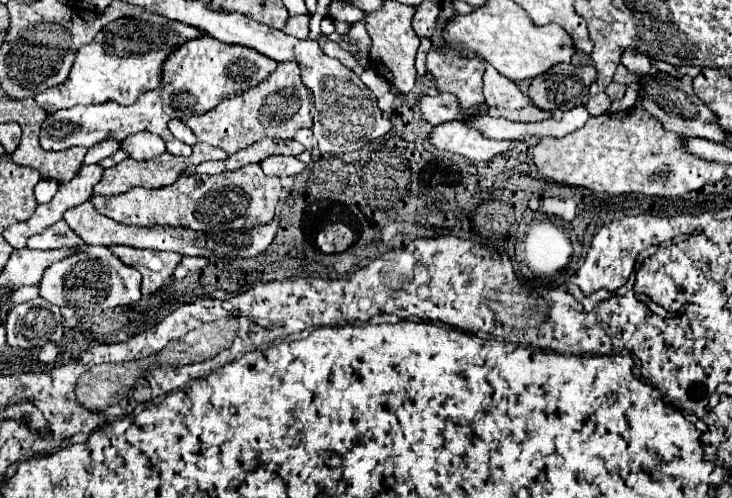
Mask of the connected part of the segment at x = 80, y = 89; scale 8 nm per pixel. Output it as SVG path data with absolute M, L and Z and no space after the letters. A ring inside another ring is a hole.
M153 12L139 14L139 30L133 20L111 22L109 26L105 26L105 32L99 32L95 36L93 42L77 50L75 66L71 68L69 78L63 84L35 96L35 102L47 114L53 114L61 108L73 108L77 104L103 104L109 100L129 106L139 98L139 94L151 92L161 86L163 64L167 56L175 52L175 48L179 48L179 44L201 36L205 36L205 32L199 32L199 28L177 24L175 20L167 20L165 16L155 16Z

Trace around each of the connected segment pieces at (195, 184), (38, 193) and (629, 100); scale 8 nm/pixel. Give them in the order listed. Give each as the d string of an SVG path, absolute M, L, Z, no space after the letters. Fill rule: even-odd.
M249 164L223 174L193 174L181 176L175 184L159 190L131 188L119 196L93 196L95 210L121 224L137 226L185 226L201 232L243 230L269 224L275 218L275 208L281 196L281 180L267 176L261 164Z
M45 178L39 180L37 186L35 186L35 198L37 198L37 202L39 202L39 204L41 204L41 202L49 202L49 200L55 196L57 186L59 186L57 180L45 180Z
M631 87L627 88L627 91L624 97L620 100L616 100L611 104L611 112L619 112L623 110L627 110L635 106L638 100L638 92L637 89L633 89Z

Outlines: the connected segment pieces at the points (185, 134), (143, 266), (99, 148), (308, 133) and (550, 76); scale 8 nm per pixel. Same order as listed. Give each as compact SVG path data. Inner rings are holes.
M174 118L168 123L168 128L173 136L187 145L193 147L196 143L196 137L192 130L180 118Z
M111 246L111 250L127 266L133 266L143 274L143 288L141 288L143 296L159 290L173 276L173 270L183 258L177 252L139 250L131 246Z
M113 138L101 140L101 142L97 142L95 146L91 146L91 148L87 150L87 156L85 156L85 160L83 160L83 166L87 166L87 164L97 164L97 162L103 160L105 156L113 156L117 150L119 150L119 142L117 142L117 140L113 140Z
M303 128L303 130L299 130L299 132L295 134L295 140L297 140L297 142L301 142L307 150L313 150L313 148L317 146L317 140L315 140L315 136L313 136L313 130L311 130L311 128Z
M557 64L543 76L533 78L529 98L541 110L571 110L587 104L589 86L595 82L595 66L591 64Z

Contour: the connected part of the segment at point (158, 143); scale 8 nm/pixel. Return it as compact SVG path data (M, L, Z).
M145 130L145 134L131 134L121 142L121 148L135 160L151 160L165 152L165 142L161 136L155 136Z

